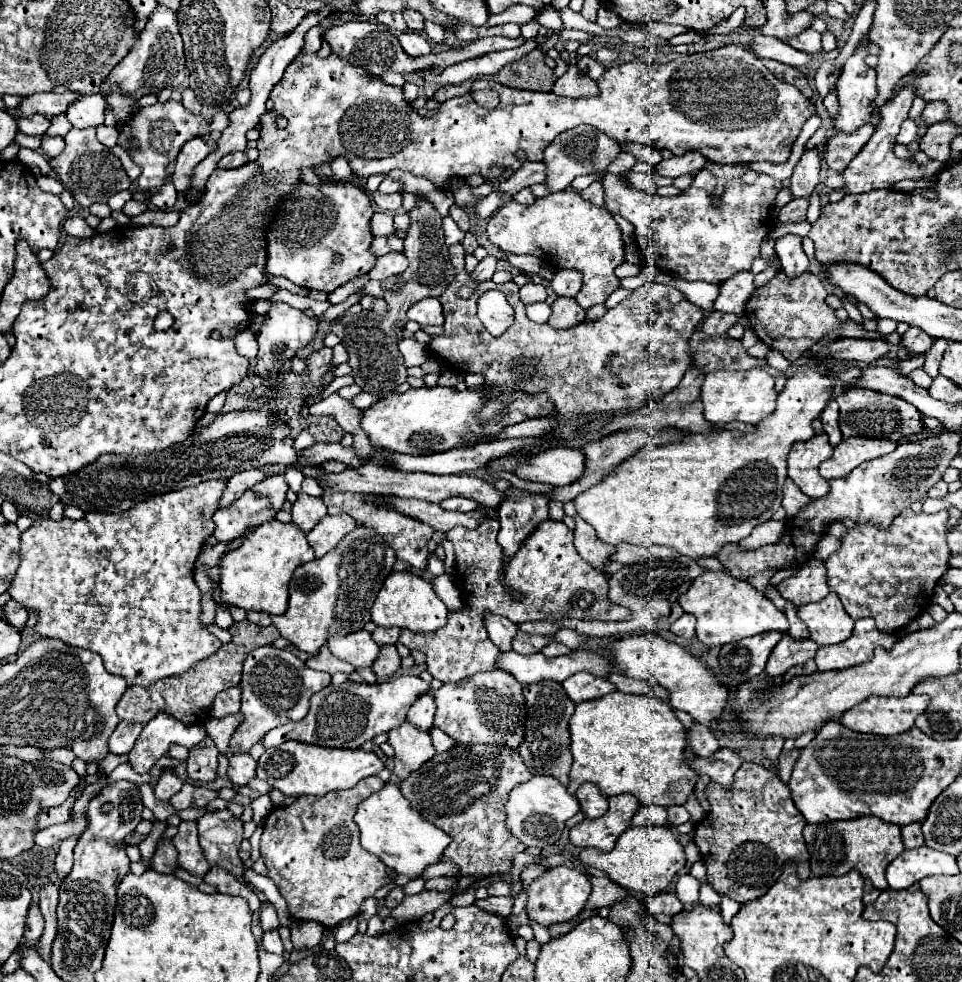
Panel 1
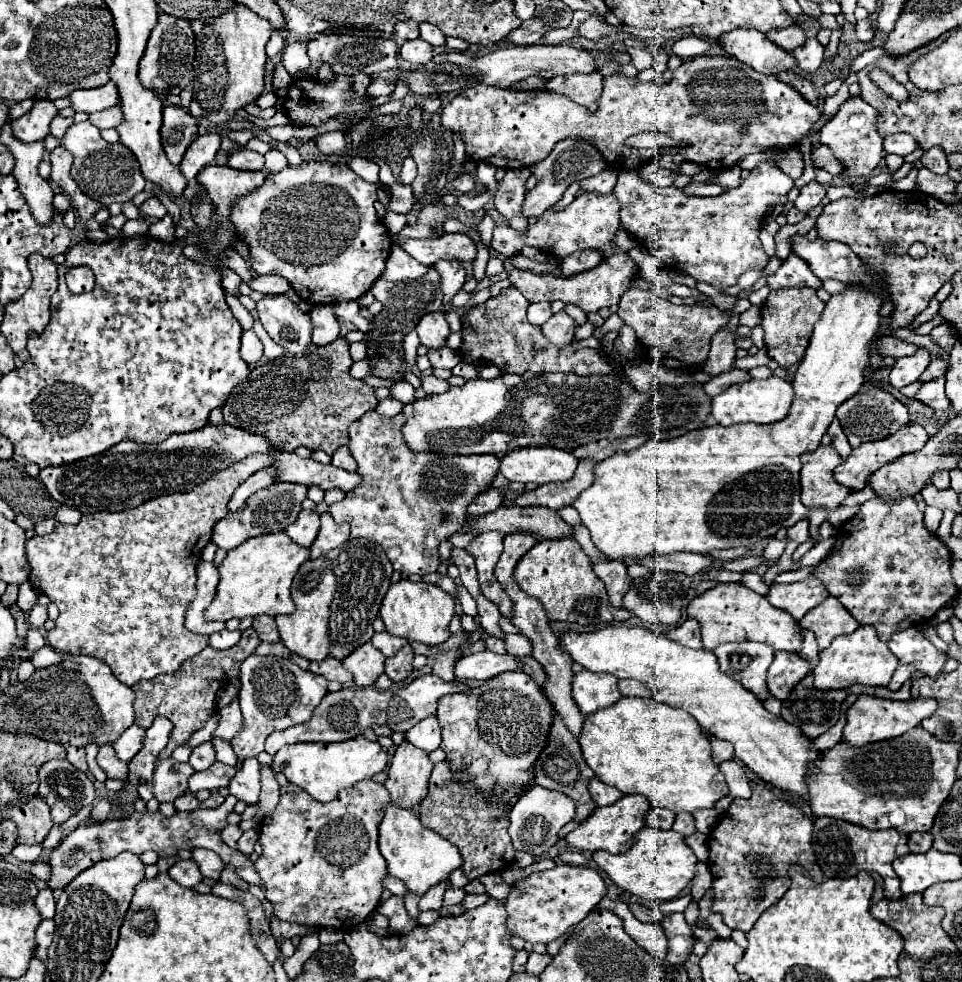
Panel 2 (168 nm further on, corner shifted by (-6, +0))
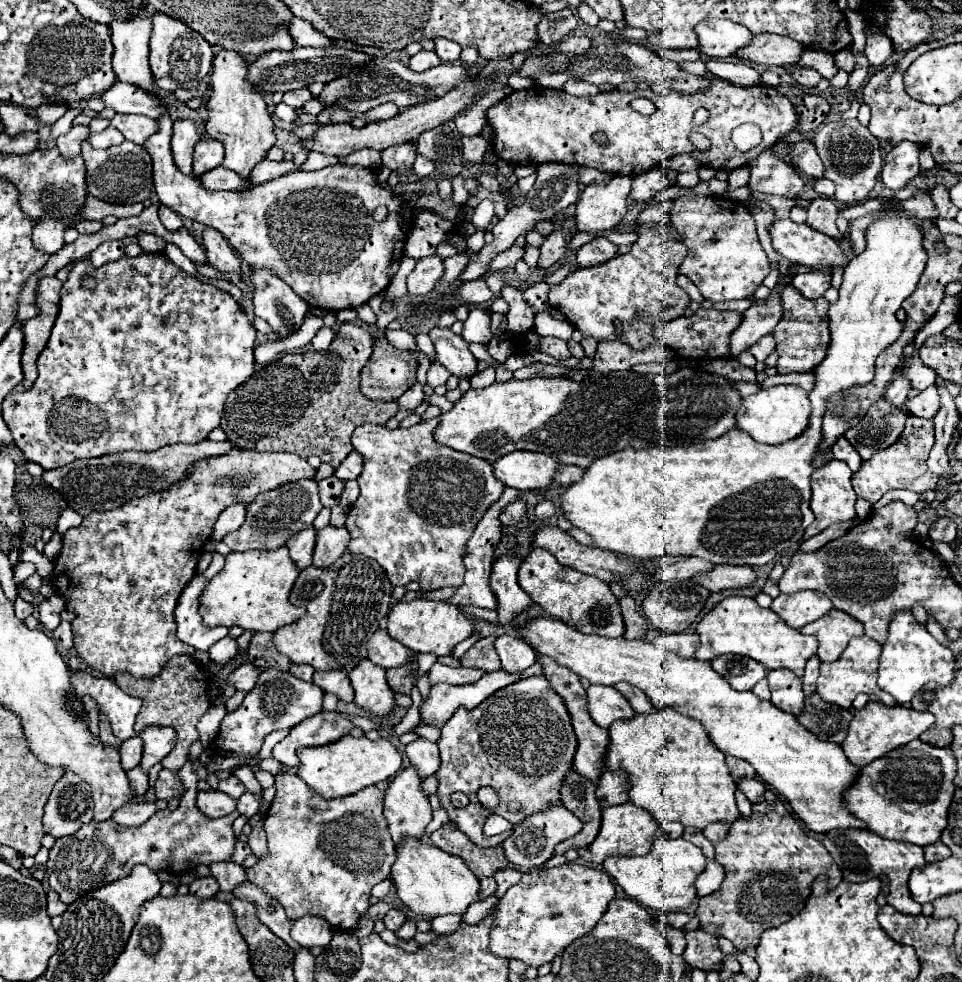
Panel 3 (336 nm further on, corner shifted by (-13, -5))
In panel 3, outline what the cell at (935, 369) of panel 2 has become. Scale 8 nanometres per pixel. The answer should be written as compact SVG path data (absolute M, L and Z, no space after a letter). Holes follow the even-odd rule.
M914 352L914 356L910 360L902 362L902 372L910 378L912 386L918 388L918 390L924 390L926 386L935 384L936 373L932 368L928 368L928 366L924 366L920 362L920 358L916 356L916 352Z

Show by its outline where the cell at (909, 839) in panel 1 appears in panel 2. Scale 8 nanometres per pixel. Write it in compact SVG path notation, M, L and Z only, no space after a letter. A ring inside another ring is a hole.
M913 833L909 835L911 853L925 853L931 849L931 833Z

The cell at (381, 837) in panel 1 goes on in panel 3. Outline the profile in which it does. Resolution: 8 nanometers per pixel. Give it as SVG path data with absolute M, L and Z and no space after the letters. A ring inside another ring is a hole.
M406 836L400 842L400 848L396 850L396 862L392 866L390 880L396 886L398 898L404 902L404 906L410 908L410 912L416 918L436 918L442 914L464 914L466 908L478 900L480 882L470 872L468 864L460 860L458 856L452 856L434 844L426 844L422 840L412 840L412 836Z

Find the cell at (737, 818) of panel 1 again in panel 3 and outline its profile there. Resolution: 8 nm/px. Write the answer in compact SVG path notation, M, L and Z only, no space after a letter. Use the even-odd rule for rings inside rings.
M764 800L760 804L752 804L752 816L738 818L732 824L726 840L714 844L716 860L724 866L726 876L720 890L702 896L698 900L696 914L700 918L700 928L708 934L728 938L740 952L754 948L760 940L760 934L766 928L776 928L788 922L794 912L800 912L810 894L810 884L816 876L826 876L828 888L836 888L842 880L840 868L836 866L828 850L822 846L822 842L810 838L790 812L778 812L776 808L786 808L786 806L782 804L782 800L772 800L772 802Z

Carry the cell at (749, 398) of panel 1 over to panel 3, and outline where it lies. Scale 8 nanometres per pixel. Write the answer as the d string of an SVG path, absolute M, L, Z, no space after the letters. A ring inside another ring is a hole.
M774 386L768 390L758 390L752 396L742 398L740 412L736 412L736 426L748 434L752 434L754 440L766 442L766 444L780 444L790 438L796 438L804 428L808 426L810 416L810 400L808 394L798 386Z

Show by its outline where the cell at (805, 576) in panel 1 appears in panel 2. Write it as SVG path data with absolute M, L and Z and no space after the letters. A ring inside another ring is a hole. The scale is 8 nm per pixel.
M807 577L789 585L771 585L767 601L799 621L809 609L817 607L827 597L829 593L825 591L825 585L817 577Z

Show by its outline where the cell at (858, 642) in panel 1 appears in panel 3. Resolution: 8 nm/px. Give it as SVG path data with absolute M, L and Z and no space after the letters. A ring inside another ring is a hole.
M868 636L852 638L846 650L840 654L838 660L834 662L822 662L820 664L820 676L818 676L818 694L832 704L838 704L842 708L850 708L854 698L864 692L864 694L876 694L886 706L894 706L896 700L888 696L884 690L878 688L876 684L876 668L880 664L880 644Z

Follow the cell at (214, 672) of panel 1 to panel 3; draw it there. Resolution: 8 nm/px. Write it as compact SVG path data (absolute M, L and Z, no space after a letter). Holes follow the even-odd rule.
M176 656L164 666L160 676L156 676L152 680L136 680L130 674L116 674L114 680L126 694L142 700L142 708L140 708L140 714L138 714L136 726L134 726L136 734L144 732L144 728L150 724L170 726L176 730L178 742L176 742L174 750L162 760L162 766L170 768L170 770L180 770L190 758L190 754L188 754L190 746L200 740L200 732L196 728L198 720L212 708L212 700L208 696L210 674L192 656Z

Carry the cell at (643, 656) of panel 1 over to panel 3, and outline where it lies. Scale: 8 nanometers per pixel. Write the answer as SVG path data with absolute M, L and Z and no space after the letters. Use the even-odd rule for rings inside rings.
M552 618L532 620L522 632L522 640L532 644L534 650L554 658L560 666L590 680L590 684L614 686L628 682L640 688L654 708L674 708L702 722L712 744L724 754L750 762L766 784L784 794L792 810L812 832L826 834L834 828L866 828L842 806L842 792L860 772L860 768L844 756L842 746L818 740L796 716L776 708L770 700L760 700L754 692L736 692L728 680L714 672L710 662L680 658L646 640L582 634Z

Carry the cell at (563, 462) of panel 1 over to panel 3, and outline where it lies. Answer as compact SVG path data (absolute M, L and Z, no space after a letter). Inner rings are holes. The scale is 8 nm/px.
M510 452L496 460L494 464L496 478L516 490L544 490L554 482L560 462L552 456L540 452Z

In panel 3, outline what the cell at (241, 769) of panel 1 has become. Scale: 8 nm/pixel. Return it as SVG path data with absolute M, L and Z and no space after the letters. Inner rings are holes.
M246 790L246 792L238 798L238 806L236 806L236 810L238 810L242 816L250 818L250 816L254 816L254 814L258 812L258 808L260 808L260 802L258 802L258 796L256 796L254 792Z

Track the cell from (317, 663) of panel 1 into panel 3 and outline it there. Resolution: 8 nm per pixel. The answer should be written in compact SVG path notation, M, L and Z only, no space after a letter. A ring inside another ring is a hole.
M330 670L330 672L314 672L314 682L324 690L336 694L344 702L354 700L354 688L348 680L348 674L342 670Z

